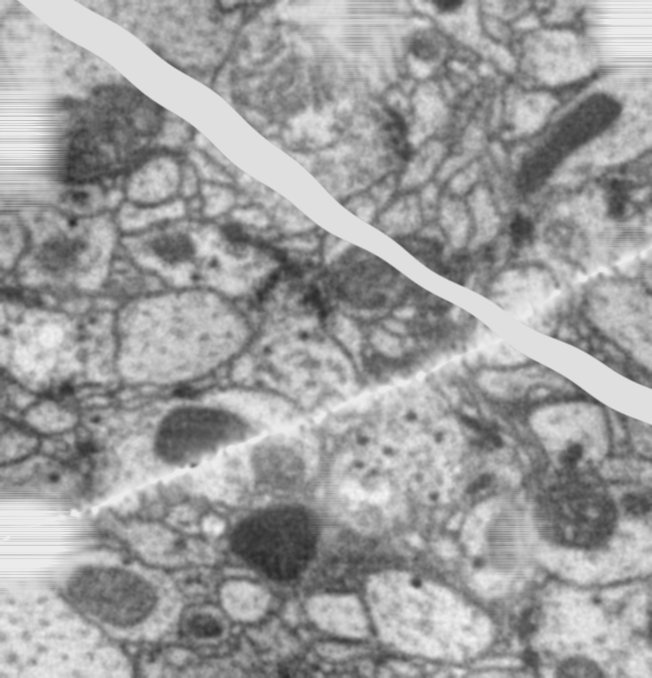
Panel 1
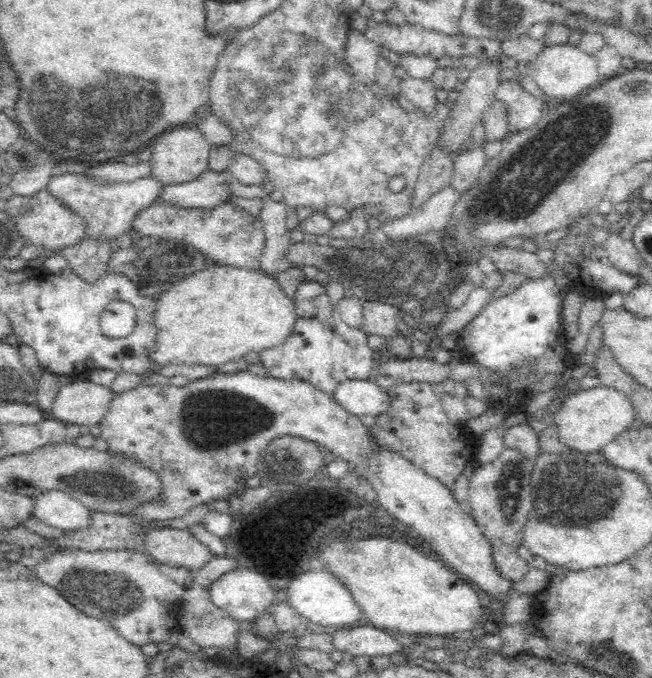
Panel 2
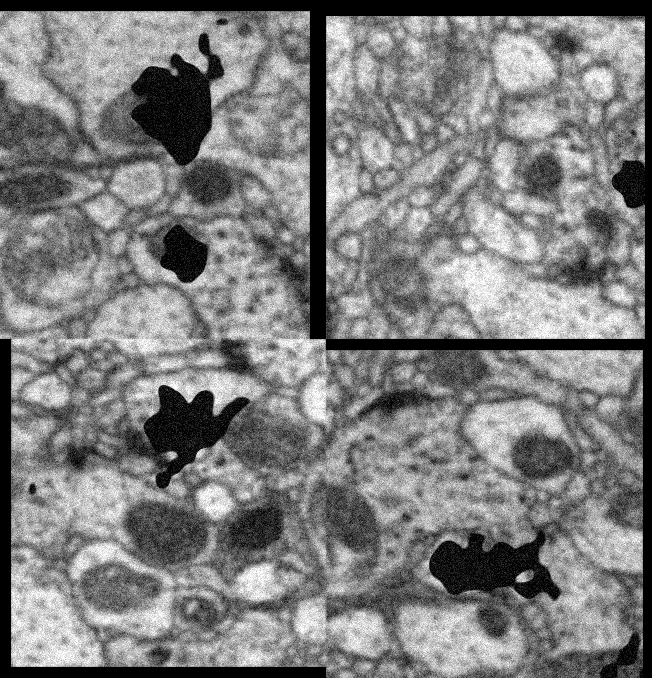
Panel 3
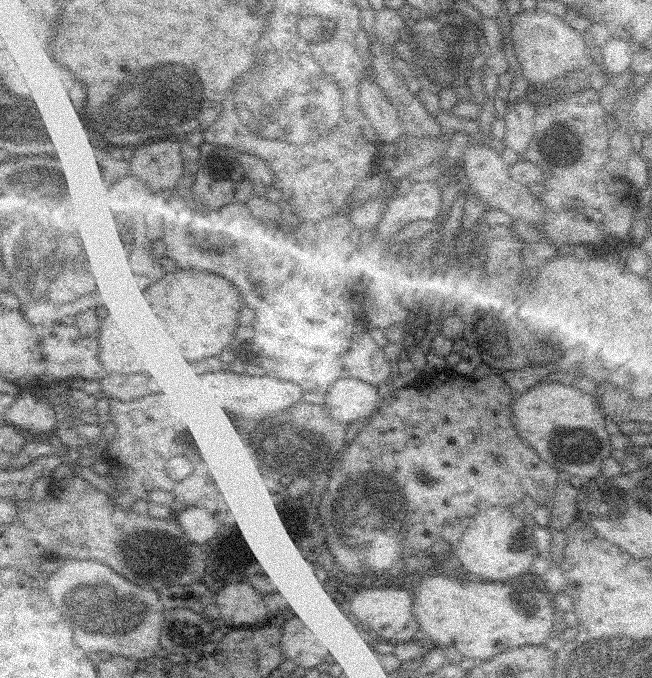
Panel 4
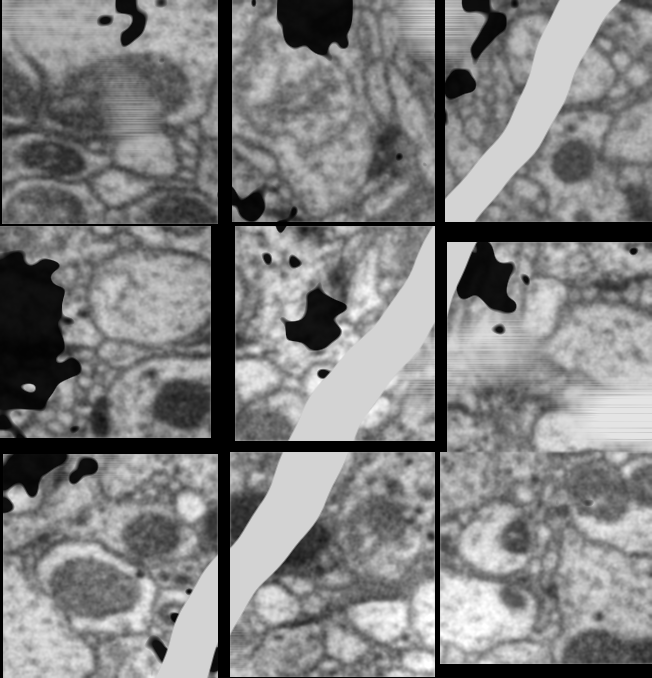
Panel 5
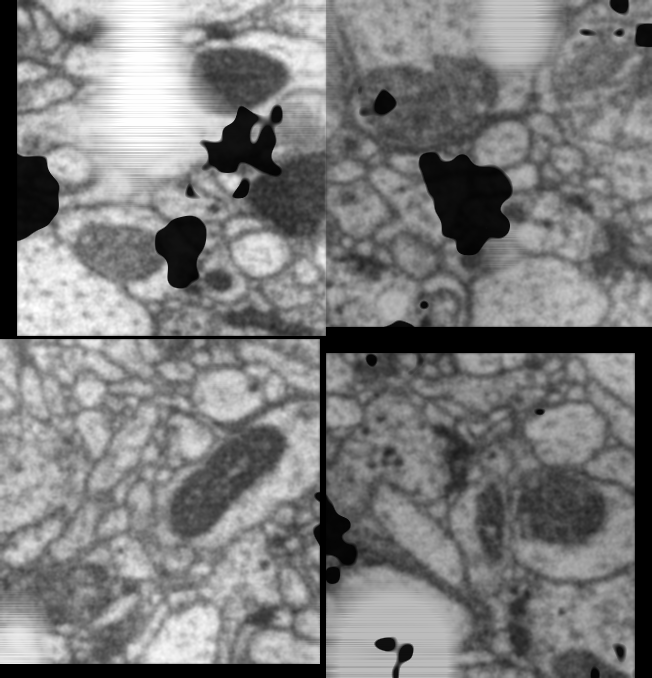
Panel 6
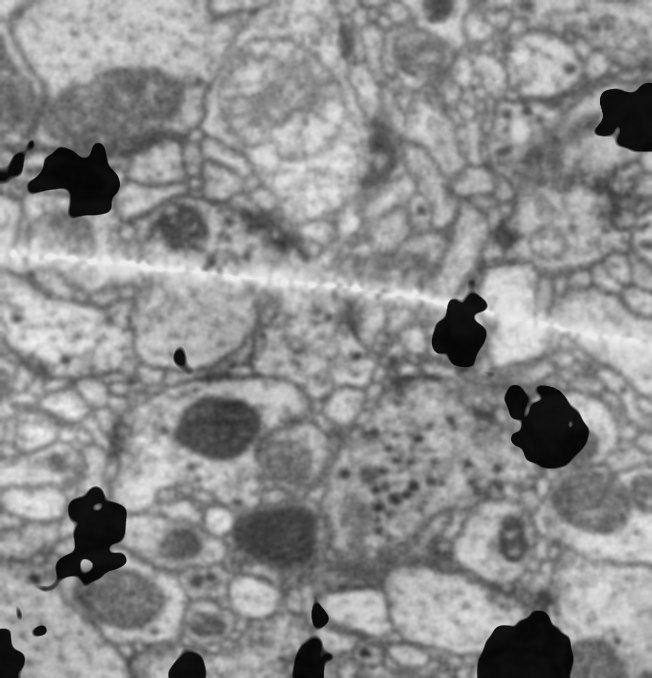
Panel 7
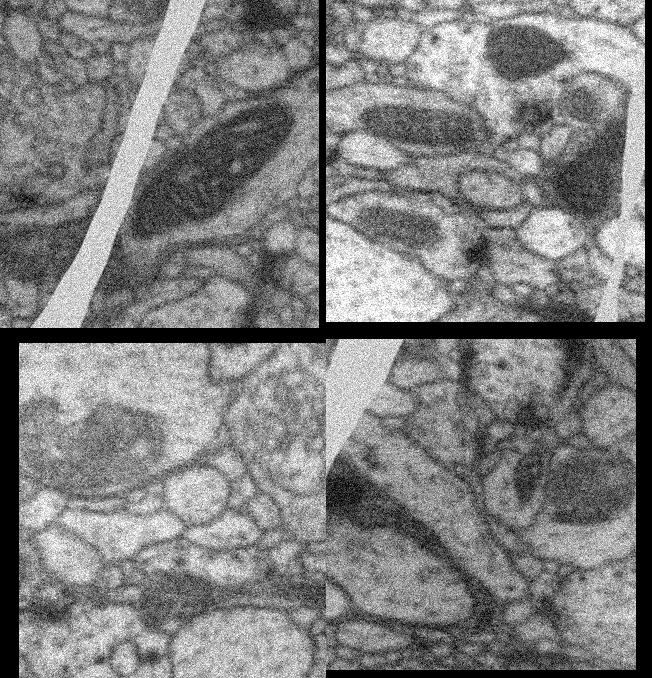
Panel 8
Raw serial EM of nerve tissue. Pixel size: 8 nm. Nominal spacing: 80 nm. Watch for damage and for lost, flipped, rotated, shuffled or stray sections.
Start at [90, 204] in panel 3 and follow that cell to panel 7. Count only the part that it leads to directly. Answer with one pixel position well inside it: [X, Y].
[131, 200]

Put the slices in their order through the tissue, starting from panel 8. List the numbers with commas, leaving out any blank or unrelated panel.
8, 2, 6, 1, 7, 5, 4, 3

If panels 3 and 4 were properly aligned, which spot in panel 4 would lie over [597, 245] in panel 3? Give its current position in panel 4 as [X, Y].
[619, 215]

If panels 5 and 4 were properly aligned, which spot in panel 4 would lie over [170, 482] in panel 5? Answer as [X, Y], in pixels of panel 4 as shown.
[177, 501]

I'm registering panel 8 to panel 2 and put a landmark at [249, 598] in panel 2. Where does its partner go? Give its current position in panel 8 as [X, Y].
[563, 240]

